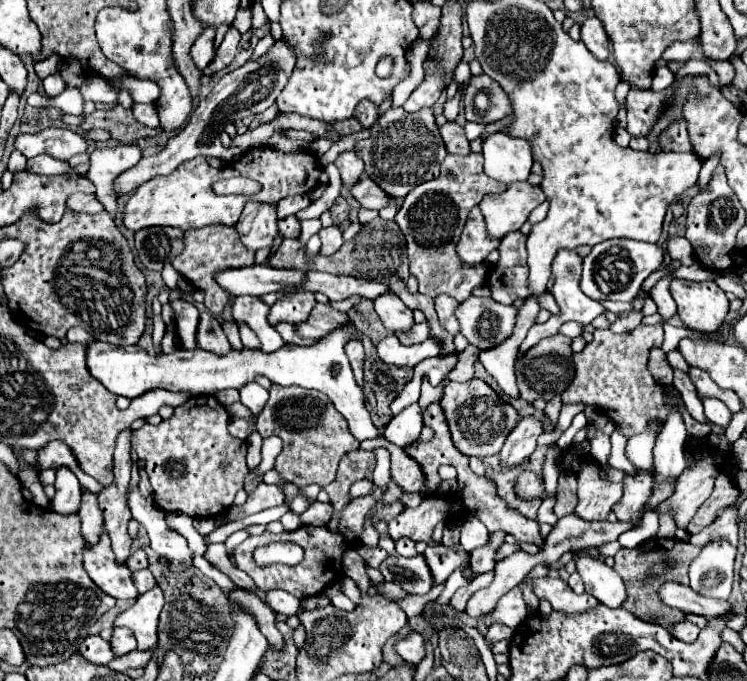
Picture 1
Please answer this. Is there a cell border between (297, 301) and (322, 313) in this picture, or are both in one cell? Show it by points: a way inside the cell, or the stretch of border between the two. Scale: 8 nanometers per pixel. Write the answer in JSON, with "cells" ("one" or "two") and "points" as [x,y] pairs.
{"cells":"two","points":[[296,325],[306,322],[308,320],[309,314],[311,313],[311,310],[313,310],[313,308],[318,303]]}

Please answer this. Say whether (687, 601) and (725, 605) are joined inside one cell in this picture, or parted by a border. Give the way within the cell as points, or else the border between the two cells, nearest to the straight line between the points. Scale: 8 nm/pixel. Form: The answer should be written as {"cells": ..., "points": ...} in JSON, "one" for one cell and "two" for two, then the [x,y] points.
{"cells":"one","points":[[689,599]]}

